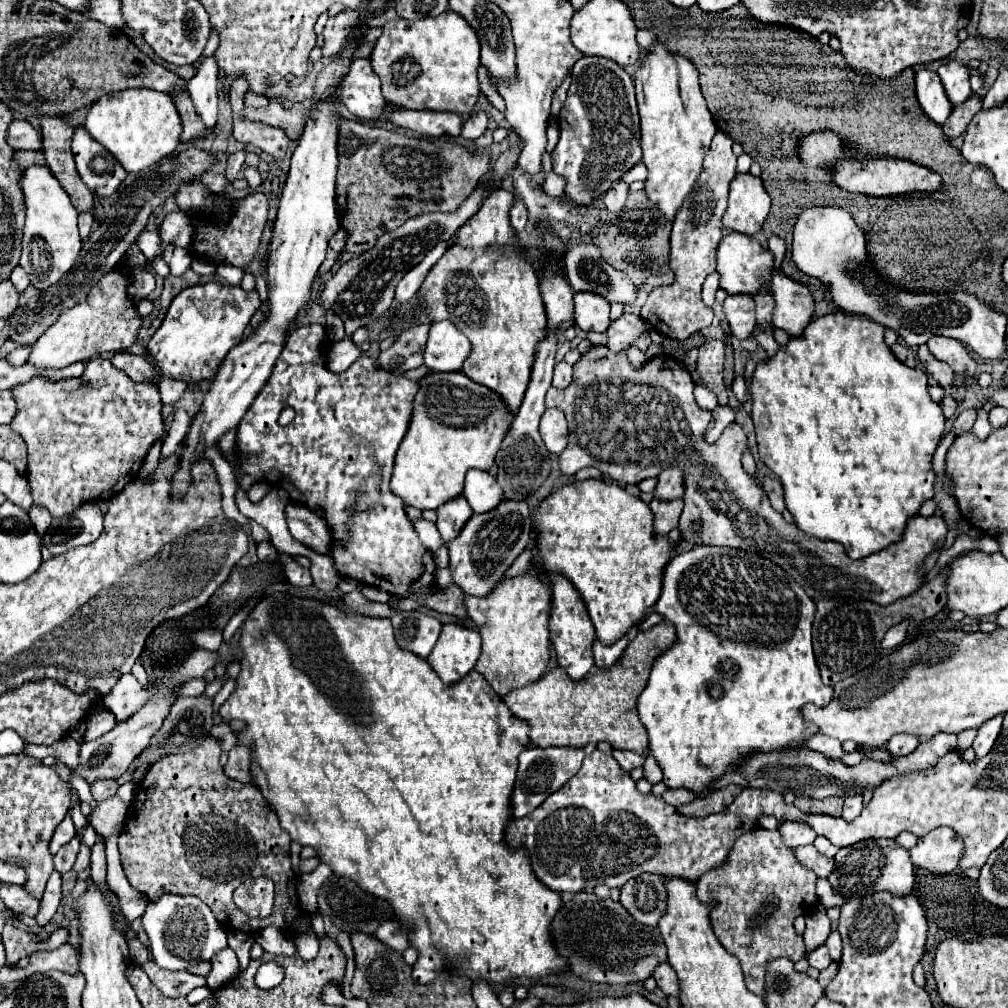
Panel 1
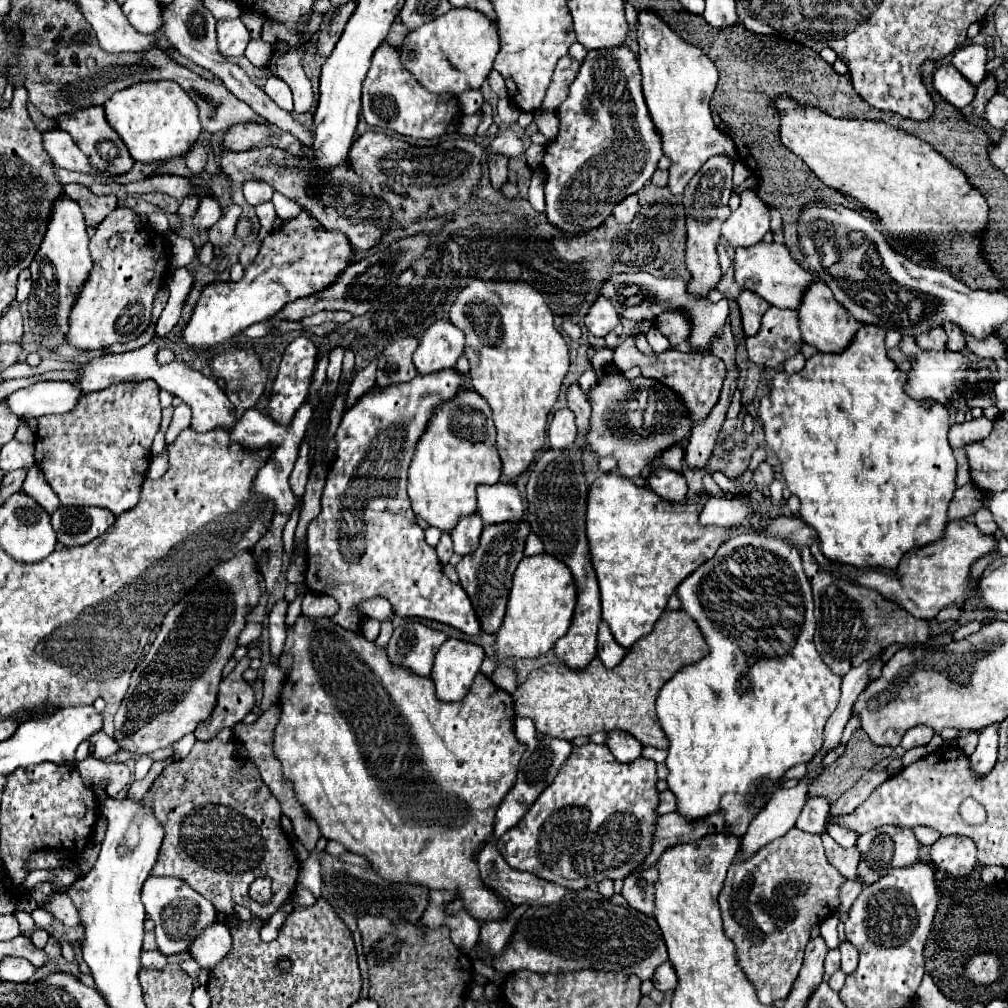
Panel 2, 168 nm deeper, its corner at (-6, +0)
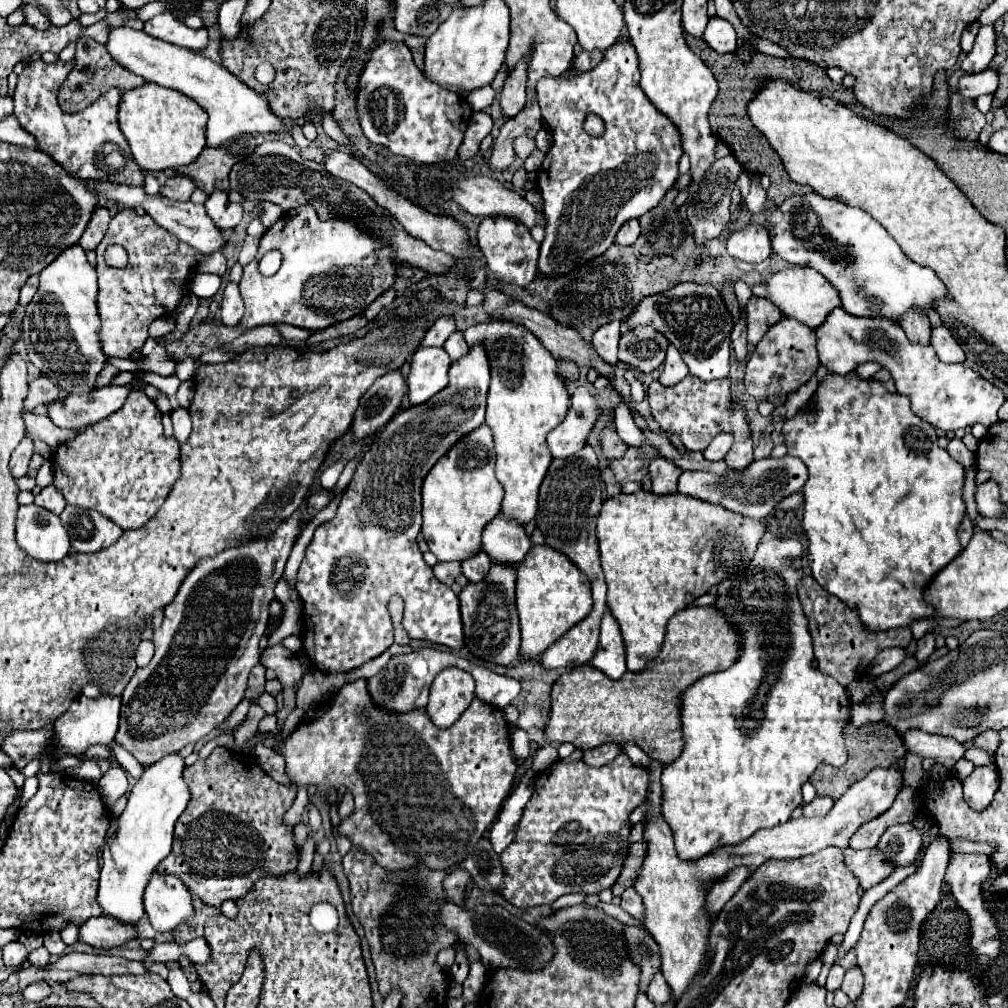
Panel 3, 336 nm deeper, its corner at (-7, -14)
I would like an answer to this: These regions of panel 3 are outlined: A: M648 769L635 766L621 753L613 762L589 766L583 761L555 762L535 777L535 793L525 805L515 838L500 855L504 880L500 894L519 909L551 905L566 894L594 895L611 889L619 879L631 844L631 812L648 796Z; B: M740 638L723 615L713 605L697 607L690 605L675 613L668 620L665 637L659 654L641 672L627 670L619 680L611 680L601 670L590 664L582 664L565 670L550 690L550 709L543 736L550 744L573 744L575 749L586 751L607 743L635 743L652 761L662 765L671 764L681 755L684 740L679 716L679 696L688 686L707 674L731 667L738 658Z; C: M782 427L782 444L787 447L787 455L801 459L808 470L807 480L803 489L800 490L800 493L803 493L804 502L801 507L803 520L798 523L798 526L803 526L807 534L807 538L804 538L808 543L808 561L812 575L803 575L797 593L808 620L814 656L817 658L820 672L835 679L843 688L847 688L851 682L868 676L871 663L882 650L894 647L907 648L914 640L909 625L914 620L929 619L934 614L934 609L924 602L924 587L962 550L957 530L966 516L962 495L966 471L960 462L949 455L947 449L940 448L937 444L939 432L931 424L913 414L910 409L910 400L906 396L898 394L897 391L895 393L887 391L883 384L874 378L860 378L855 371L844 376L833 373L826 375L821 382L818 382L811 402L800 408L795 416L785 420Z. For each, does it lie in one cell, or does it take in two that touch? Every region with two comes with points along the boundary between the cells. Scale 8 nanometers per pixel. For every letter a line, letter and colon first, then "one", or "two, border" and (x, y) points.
A: one
B: one
C: two, border (812, 574), (821, 586), (853, 606), (868, 628), (908, 627)

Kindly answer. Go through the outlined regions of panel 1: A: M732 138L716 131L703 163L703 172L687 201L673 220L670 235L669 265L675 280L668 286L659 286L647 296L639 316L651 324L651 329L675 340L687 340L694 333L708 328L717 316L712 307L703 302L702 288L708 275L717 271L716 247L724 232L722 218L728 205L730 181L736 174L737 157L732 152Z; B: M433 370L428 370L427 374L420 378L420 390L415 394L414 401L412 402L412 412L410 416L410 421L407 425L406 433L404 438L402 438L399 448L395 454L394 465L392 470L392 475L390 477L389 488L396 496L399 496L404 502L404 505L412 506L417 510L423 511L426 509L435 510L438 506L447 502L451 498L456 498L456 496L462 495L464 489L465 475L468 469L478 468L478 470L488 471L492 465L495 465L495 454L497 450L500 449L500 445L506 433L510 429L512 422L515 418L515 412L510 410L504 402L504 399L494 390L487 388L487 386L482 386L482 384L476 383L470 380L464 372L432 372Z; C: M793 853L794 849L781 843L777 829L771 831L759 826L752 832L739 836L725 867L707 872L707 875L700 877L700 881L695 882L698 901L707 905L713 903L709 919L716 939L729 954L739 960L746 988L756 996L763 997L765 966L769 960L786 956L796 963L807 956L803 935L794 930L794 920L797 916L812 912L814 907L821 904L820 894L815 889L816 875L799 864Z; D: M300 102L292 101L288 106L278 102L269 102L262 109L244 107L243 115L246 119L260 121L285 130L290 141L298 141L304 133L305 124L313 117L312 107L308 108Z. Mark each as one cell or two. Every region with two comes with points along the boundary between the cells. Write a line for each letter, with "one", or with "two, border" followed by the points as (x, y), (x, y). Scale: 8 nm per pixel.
A: one
B: one
C: one
D: one

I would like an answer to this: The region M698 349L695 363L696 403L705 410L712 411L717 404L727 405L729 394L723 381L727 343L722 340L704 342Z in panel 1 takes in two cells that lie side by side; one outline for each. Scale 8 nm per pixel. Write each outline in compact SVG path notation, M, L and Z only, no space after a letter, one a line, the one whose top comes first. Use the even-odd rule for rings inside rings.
M710 340L709 342L704 342L697 349L696 378L701 381L702 386L705 386L708 391L717 396L720 405L727 405L729 394L723 381L727 343L722 340Z
M698 379L694 380L695 383L695 397L696 403L705 410L712 411L719 404L717 396L712 392L708 391L705 386L702 386L701 381Z

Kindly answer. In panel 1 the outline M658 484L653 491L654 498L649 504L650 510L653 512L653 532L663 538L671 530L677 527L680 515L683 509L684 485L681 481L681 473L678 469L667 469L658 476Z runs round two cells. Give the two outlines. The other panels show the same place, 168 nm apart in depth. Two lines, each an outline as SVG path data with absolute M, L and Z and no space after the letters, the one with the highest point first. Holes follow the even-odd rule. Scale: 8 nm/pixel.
M667 469L658 476L658 484L653 491L657 500L663 500L664 503L670 503L680 499L684 494L684 485L681 481L681 473L678 469Z
M656 497L649 504L653 512L653 532L663 538L677 527L683 509L683 499L676 499L670 503L657 500Z

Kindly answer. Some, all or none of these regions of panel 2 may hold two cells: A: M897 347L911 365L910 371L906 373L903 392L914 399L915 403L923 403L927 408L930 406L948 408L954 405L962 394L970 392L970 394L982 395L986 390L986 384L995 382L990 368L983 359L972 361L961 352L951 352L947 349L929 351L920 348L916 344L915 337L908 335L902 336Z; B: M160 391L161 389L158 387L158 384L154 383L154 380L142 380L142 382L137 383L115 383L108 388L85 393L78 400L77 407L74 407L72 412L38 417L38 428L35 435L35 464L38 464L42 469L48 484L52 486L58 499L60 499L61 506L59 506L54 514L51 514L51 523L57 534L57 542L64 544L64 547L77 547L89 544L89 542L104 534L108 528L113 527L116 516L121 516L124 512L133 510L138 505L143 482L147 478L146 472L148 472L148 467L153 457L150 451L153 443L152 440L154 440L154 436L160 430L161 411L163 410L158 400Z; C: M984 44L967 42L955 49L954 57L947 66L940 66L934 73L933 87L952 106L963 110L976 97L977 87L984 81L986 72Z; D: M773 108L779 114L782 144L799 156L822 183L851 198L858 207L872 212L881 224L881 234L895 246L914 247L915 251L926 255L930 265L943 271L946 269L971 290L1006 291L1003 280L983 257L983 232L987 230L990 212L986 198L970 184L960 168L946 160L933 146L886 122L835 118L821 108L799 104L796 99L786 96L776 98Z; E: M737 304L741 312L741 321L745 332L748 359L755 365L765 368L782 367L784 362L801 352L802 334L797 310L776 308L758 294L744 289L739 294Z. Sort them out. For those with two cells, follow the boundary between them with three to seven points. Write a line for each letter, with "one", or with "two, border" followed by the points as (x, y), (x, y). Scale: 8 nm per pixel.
A: one
B: two, border (61, 505), (106, 507), (116, 515)
C: two, border (950, 63), (963, 75), (976, 87)
D: one
E: two, border (771, 306), (763, 314), (758, 331), (745, 337)

